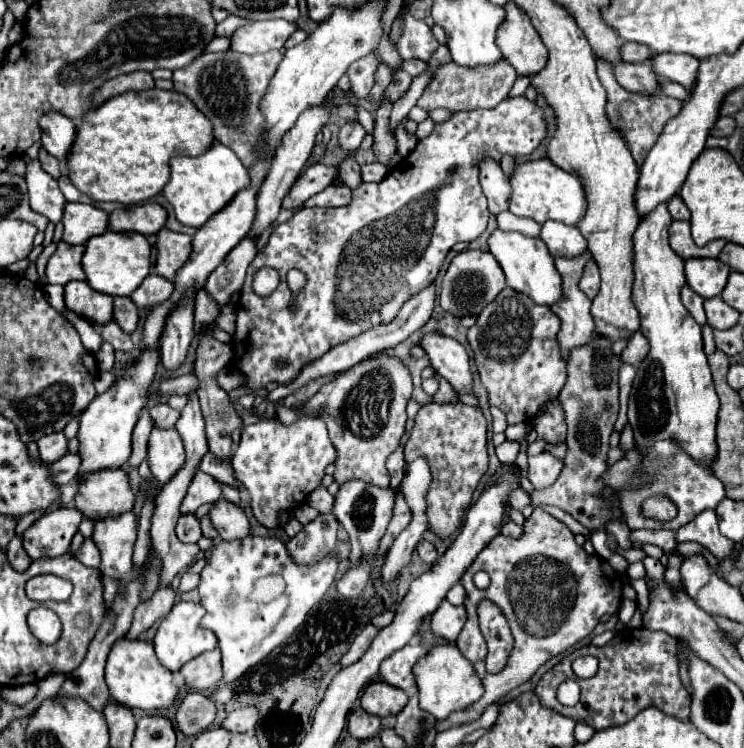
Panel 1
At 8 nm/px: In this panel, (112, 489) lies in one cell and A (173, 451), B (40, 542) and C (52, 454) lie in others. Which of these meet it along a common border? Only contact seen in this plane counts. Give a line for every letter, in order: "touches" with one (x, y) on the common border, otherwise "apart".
A: apart
B: touches (78, 510)
C: apart

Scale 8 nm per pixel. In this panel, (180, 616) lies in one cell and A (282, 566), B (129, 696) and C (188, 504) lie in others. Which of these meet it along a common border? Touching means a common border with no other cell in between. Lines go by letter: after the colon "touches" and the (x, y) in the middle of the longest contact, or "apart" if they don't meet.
A: touches (207, 627)
B: touches (159, 660)
C: apart

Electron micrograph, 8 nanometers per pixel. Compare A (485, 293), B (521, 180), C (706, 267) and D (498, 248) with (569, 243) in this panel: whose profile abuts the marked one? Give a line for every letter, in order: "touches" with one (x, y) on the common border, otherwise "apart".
A: apart
B: touches (559, 222)
C: apart
D: touches (547, 247)

